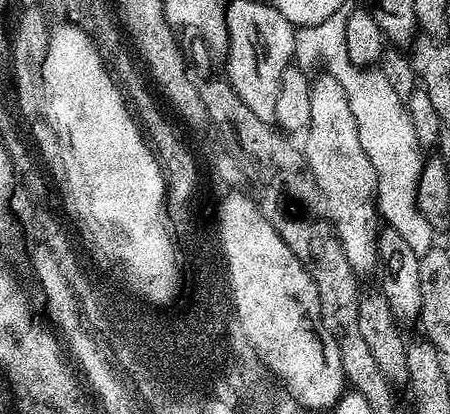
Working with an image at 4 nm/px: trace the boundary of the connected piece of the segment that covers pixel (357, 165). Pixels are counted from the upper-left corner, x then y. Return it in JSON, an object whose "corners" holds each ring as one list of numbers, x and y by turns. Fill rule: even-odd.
{"corners":[[323,72,322,77,315,76,310,83,312,91,312,119,309,129,305,130,306,145,304,144,304,156,312,175,318,184,318,191,323,198,332,197,334,199,362,199,360,203,366,203,364,199,371,193,378,197,378,180,376,171,364,155,364,147,360,147,360,135,356,131,356,119,352,115,352,107,348,107,348,95,344,95,344,87,340,87,338,80,328,72]]}

